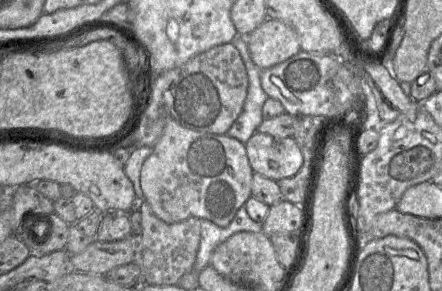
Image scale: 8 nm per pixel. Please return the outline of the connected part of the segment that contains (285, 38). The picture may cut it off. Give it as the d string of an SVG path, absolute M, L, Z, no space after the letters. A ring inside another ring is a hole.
M267 18L246 37L250 57L261 70L282 63L301 51L295 30L276 19Z

